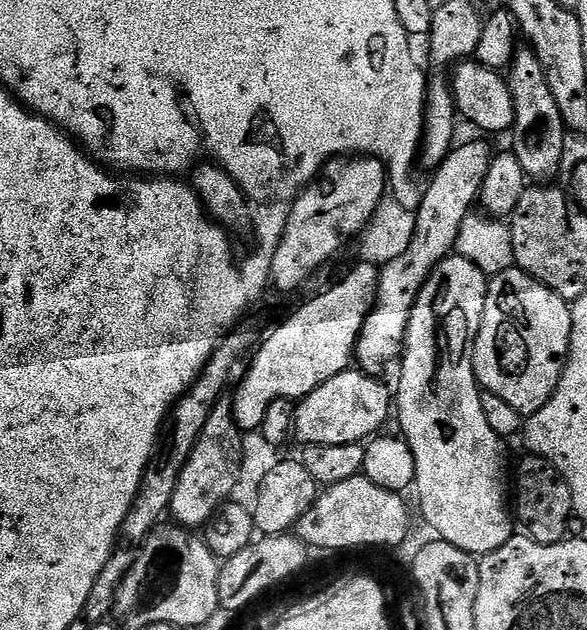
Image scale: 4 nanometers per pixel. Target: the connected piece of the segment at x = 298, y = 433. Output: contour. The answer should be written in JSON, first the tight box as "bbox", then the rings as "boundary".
{"bbox":[293,368,391,446],"boundary":[[[350,368],[331,376],[331,380],[319,384],[319,388],[296,403],[293,428],[295,438],[305,446],[355,444],[372,439],[388,418],[391,418],[390,387],[388,390],[372,373]]]}

